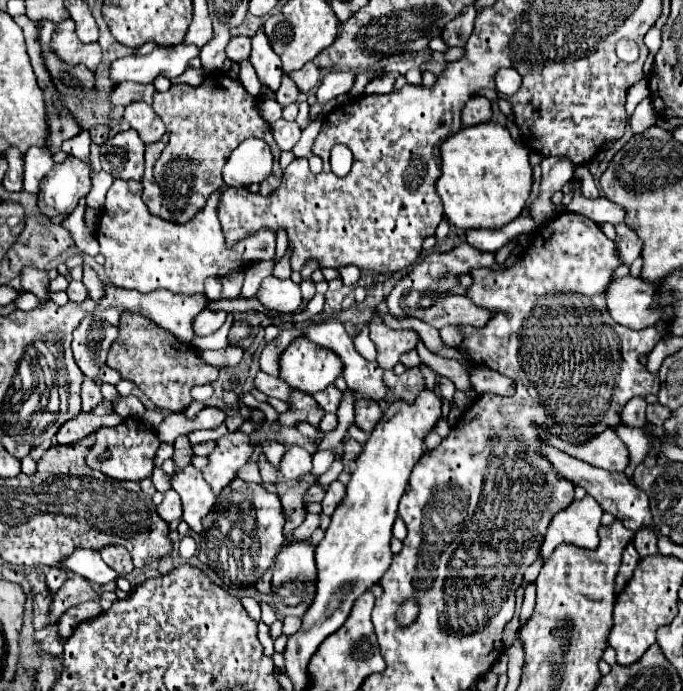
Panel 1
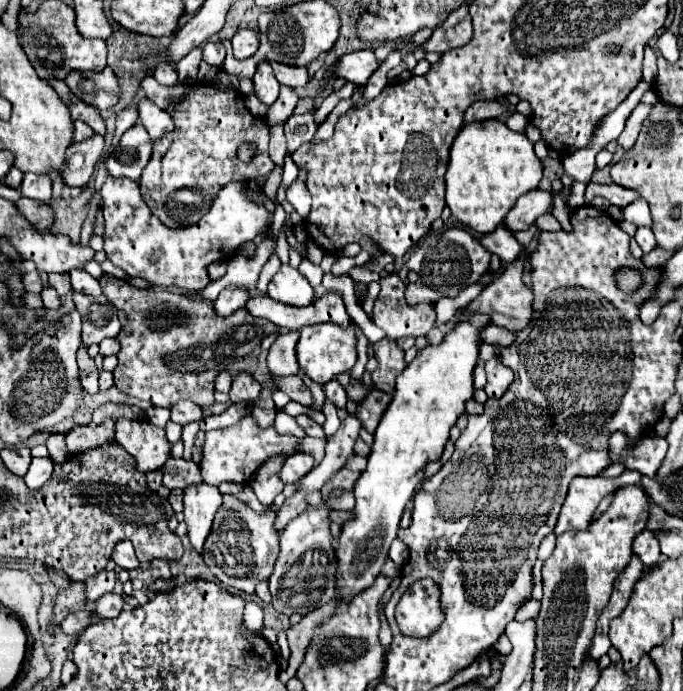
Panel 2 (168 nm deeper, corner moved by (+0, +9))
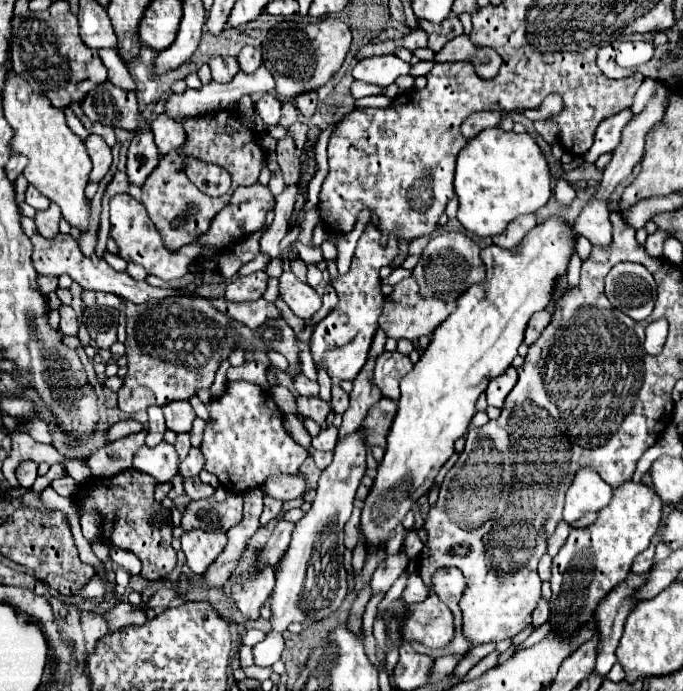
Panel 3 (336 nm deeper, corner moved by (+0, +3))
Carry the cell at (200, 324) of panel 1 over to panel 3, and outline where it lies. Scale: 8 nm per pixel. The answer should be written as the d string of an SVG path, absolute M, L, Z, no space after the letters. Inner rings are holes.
M253 272L243 278L235 278L225 288L225 300L227 302L255 302L263 296L267 288L267 274L265 272Z

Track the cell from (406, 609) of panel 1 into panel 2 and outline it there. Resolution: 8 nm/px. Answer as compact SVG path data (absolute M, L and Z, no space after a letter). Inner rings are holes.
M431 578L417 580L397 604L397 624L407 636L431 636L439 628L441 620L445 620L441 608L441 588Z

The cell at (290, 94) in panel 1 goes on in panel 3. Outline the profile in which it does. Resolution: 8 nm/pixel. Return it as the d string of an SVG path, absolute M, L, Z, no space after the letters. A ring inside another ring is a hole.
M283 102L279 126L283 126L283 128L289 128L289 126L291 126L291 124L297 120L297 116L299 116L299 112L297 112L295 104L291 104L291 102Z

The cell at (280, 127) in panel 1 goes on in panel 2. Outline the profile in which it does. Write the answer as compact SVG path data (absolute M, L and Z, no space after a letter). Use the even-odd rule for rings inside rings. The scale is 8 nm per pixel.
M273 126L271 128L268 152L275 165L284 165L283 159L287 152L287 144L285 134L283 134L283 126Z

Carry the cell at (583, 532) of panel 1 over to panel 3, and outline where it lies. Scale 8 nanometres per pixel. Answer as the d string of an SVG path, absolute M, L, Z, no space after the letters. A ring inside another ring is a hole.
M589 468L579 470L573 478L573 484L567 490L563 520L567 524L573 524L587 512L603 510L611 498L613 498L613 488L607 482L603 482L597 476L597 472Z

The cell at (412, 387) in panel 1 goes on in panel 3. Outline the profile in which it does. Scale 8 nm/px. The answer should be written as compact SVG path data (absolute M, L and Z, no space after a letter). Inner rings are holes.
M383 352L375 362L373 382L381 388L385 398L397 400L399 398L399 380L413 368L409 356L401 352Z

